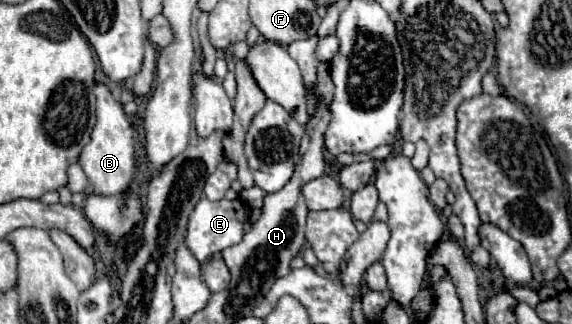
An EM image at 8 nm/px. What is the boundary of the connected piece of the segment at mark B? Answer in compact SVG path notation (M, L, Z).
M104 84L96 86L96 126L92 130L92 140L84 146L80 154L80 166L86 172L92 192L98 196L116 196L130 188L136 176L136 160L134 160L134 128L128 116L122 110L122 104L114 100L110 90Z

